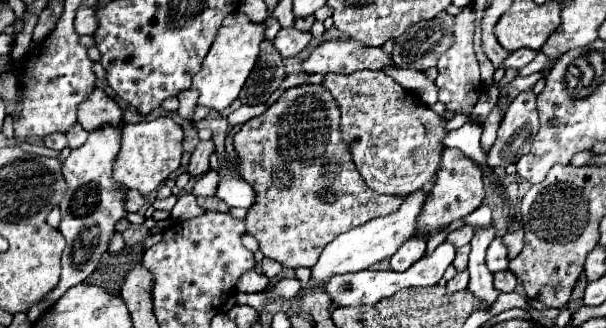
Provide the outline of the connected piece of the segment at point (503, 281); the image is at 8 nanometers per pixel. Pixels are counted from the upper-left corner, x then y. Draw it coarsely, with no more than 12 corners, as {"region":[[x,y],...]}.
{"region":[[511,270],[495,272],[495,288],[513,292],[517,278]]}

